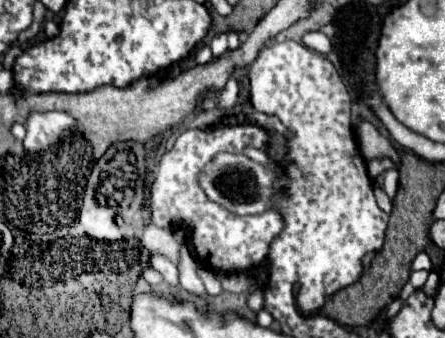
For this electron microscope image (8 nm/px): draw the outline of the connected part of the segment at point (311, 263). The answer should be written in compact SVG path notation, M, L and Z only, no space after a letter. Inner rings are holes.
M285 40L265 46L255 62L249 66L249 80L251 80L251 104L257 112L275 114L279 120L295 132L295 136L289 140L289 156L285 158L285 172L279 176L275 172L265 170L261 164L255 164L245 154L217 154L199 176L199 184L205 190L205 194L225 206L227 210L235 214L259 214L271 202L275 202L277 210L285 218L283 232L273 240L268 259L271 263L269 282L271 278L295 278L298 281L299 291L295 295L293 288L291 294L295 296L297 306L303 314L315 314L323 306L323 302L337 292L339 288L345 288L359 280L361 276L361 258L367 252L377 252L383 246L385 228L389 216L381 212L381 208L375 202L373 196L373 184L367 174L367 162L363 160L353 130L351 130L351 98L349 92L337 72L337 68L329 62L327 56L309 50L301 42ZM235 182L247 182L251 196L241 194L229 194L231 184ZM273 186L279 186L281 192L273 194Z

